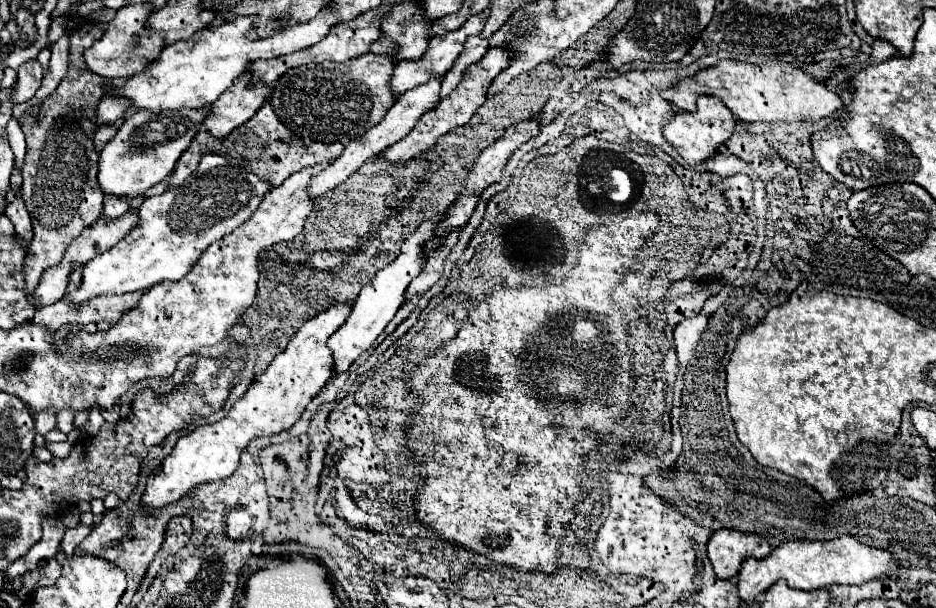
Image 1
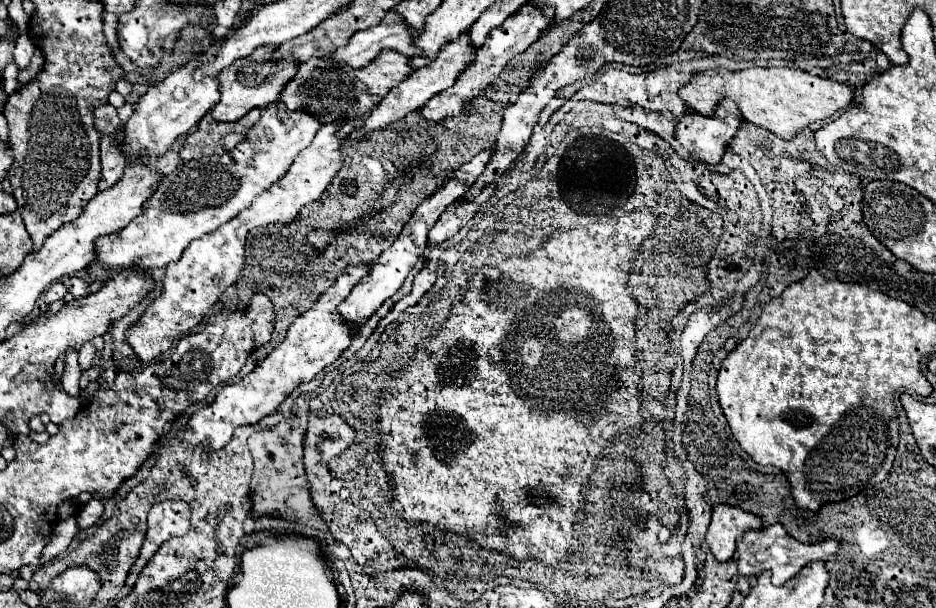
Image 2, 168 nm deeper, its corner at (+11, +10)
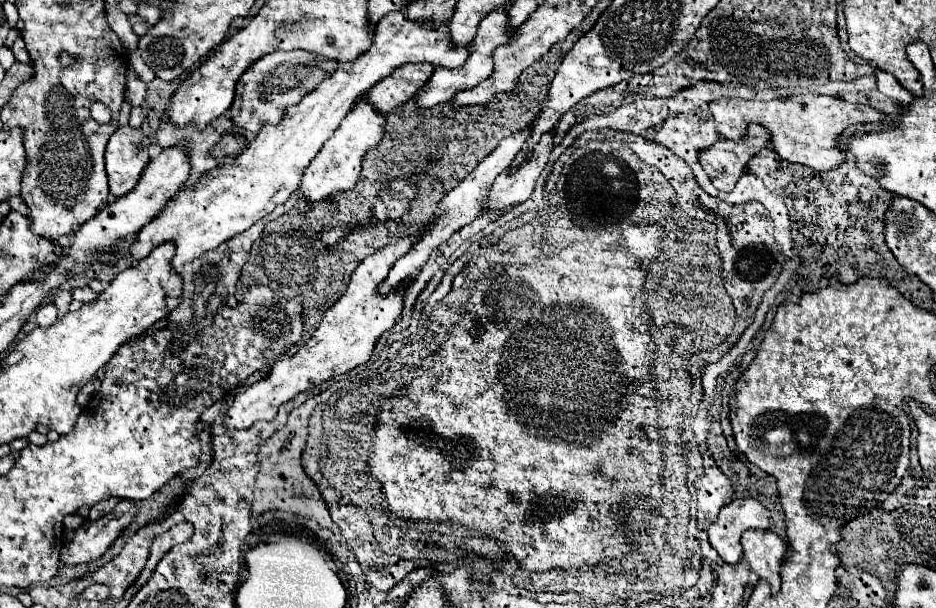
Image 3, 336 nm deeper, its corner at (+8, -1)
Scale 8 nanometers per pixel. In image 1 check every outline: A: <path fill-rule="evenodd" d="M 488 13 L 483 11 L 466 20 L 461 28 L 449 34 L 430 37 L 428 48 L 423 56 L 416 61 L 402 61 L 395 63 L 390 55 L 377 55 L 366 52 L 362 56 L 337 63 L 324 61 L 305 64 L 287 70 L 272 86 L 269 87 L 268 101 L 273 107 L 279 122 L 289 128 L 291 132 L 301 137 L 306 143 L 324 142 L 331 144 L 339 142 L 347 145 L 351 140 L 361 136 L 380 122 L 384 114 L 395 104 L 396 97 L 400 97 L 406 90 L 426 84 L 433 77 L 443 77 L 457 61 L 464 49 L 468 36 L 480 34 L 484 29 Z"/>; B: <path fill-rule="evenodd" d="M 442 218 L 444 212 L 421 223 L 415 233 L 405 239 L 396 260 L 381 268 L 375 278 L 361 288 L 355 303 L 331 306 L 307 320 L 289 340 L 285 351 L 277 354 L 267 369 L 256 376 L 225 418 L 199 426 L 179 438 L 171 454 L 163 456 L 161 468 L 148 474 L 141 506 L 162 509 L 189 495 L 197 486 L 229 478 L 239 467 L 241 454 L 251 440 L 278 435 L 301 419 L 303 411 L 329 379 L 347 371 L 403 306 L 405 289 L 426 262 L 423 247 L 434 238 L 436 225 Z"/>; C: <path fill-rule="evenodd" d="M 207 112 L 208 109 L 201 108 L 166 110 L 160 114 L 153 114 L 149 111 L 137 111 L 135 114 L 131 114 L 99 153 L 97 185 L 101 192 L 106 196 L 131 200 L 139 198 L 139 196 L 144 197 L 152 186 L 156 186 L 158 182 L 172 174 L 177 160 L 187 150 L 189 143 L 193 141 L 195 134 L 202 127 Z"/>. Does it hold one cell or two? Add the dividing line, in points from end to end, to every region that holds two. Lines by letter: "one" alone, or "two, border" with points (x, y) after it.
A: two, border (396, 63), (388, 79), (389, 90), (396, 96)
B: two, border (352, 305), (344, 321), (326, 342), (332, 355), (332, 375)
C: one

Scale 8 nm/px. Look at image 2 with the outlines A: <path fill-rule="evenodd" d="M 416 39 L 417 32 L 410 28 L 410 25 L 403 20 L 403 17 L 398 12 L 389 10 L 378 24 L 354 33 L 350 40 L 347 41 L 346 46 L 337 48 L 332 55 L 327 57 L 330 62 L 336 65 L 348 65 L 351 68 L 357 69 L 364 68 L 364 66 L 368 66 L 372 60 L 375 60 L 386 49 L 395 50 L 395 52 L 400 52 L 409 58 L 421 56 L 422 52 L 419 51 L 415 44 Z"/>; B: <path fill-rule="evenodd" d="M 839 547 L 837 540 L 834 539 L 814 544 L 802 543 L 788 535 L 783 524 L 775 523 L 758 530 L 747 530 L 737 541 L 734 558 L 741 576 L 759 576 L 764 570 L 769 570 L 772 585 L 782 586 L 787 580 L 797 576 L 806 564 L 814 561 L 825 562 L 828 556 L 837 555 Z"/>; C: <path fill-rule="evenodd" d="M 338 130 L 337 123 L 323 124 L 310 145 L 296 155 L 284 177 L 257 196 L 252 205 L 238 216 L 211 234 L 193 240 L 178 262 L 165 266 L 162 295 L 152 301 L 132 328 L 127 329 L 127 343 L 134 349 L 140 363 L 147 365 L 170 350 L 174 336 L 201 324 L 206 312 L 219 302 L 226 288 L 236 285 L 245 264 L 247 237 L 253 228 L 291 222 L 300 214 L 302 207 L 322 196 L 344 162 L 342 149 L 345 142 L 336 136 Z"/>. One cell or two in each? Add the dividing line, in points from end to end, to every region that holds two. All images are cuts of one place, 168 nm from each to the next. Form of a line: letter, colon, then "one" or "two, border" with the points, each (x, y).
A: one
B: one
C: one

